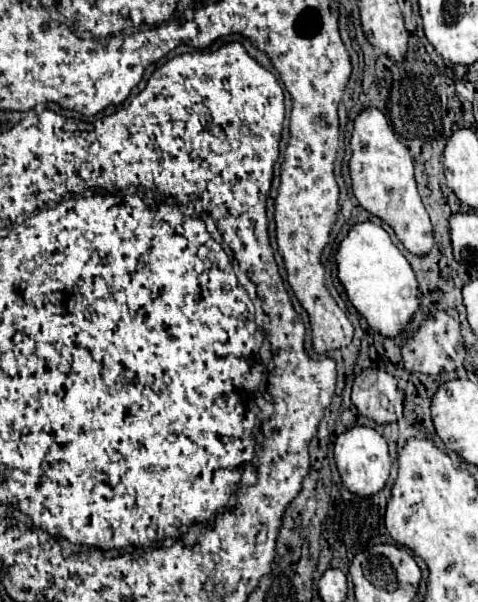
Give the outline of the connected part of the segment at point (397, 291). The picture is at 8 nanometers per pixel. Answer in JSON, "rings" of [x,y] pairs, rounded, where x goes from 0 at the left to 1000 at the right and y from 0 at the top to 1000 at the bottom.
{"rings":[[[780,369],[743,372],[713,399],[701,435],[705,462],[718,472],[730,502],[772,535],[772,542],[814,561],[839,555],[864,518],[877,512],[872,465],[856,435],[818,402],[814,389]]]}

